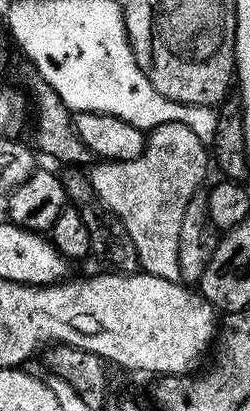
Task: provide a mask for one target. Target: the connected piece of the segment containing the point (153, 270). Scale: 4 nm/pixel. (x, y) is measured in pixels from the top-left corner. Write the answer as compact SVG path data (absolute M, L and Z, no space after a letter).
M172 122L171 124L159 124L158 126L153 127L152 130L148 131L142 154L134 159L129 159L126 162L101 160L88 167L87 175L90 180L90 184L93 186L96 197L100 198L105 207L108 208L110 212L119 219L119 221L121 221L123 228L127 228L127 232L131 236L131 244L135 244L135 252L137 253L137 261L140 269L144 271L144 273L154 274L163 280L171 280L172 282L176 282L180 279L179 227L181 221L183 220L183 211L187 209L187 200L191 200L191 196L202 189L201 181L204 180L205 173L208 172L209 168L211 170L211 154L207 149L206 143L201 142L199 140L199 136L195 136L195 132L191 132L191 128L187 128L187 124L179 124L178 122Z

